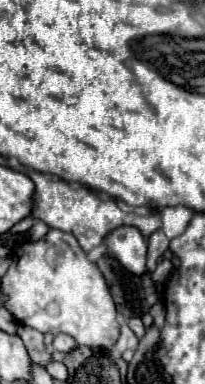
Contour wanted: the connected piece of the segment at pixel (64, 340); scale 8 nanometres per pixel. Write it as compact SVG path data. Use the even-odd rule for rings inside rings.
M56 335L54 337L54 343L52 347L56 351L62 351L62 353L70 353L72 349L76 349L76 341L70 337L70 335Z

